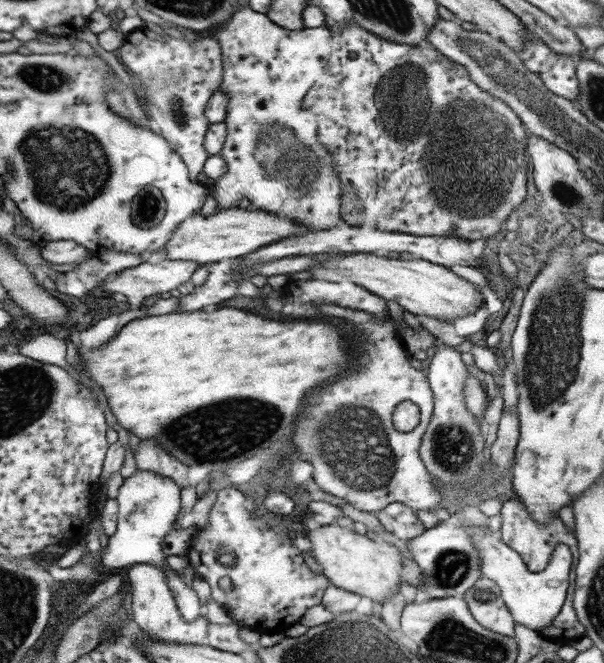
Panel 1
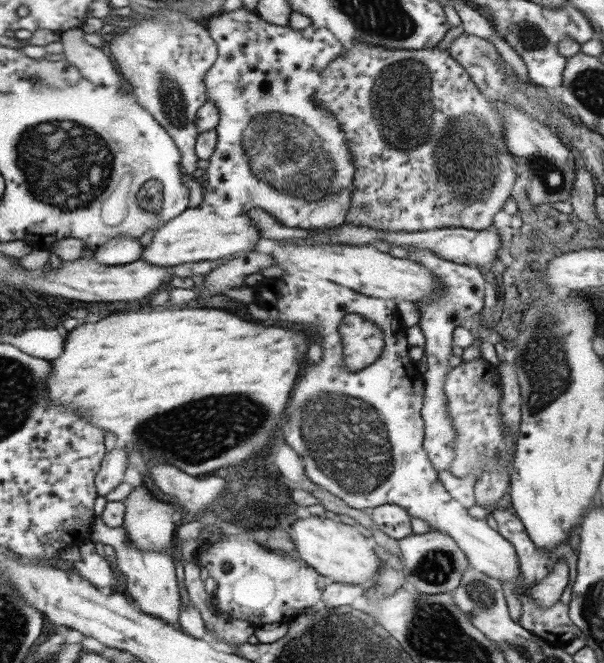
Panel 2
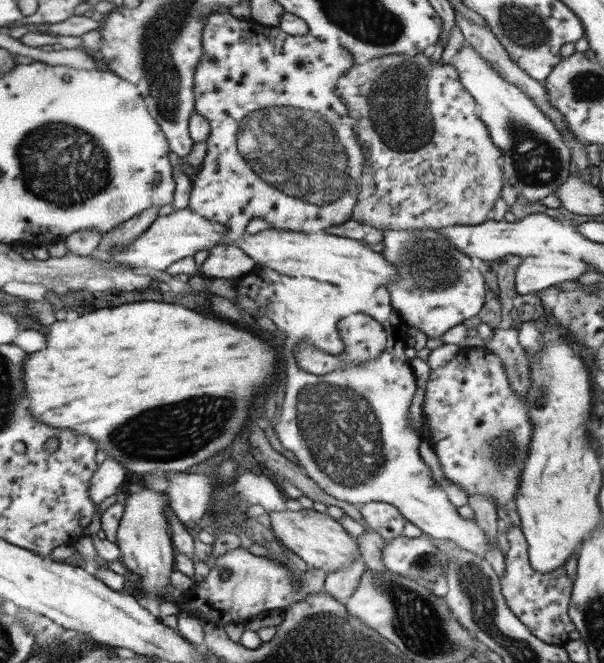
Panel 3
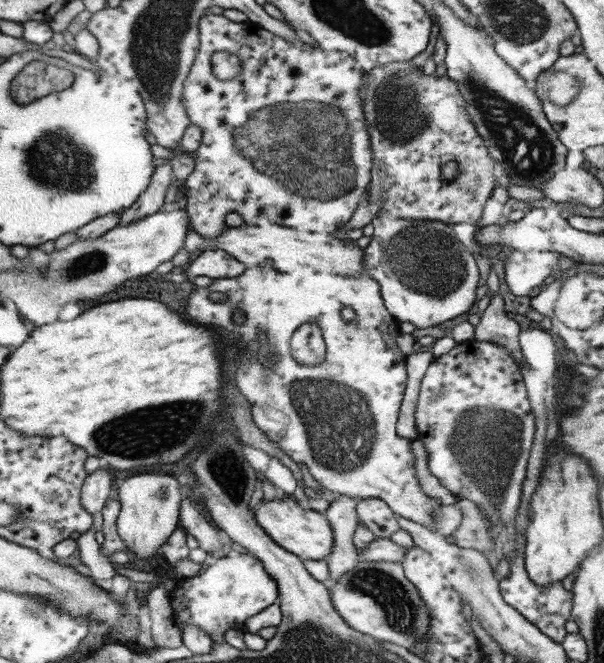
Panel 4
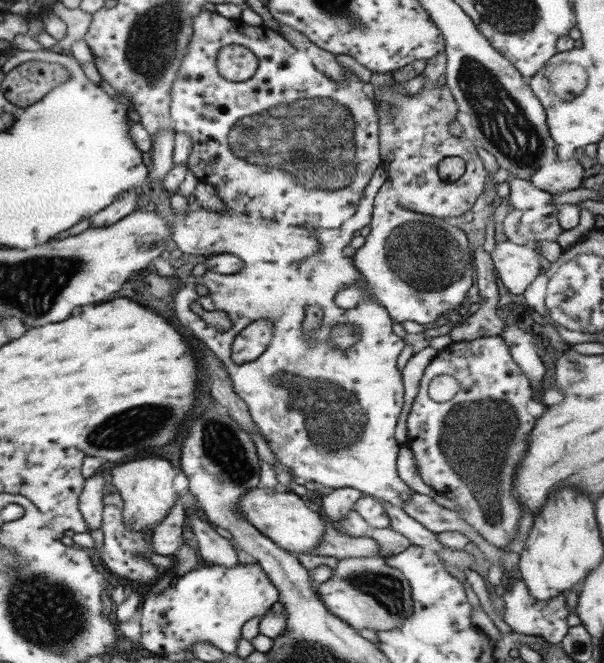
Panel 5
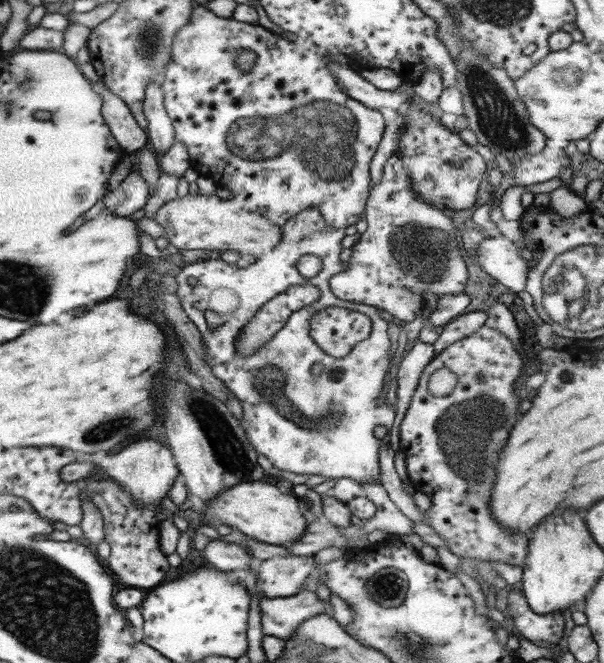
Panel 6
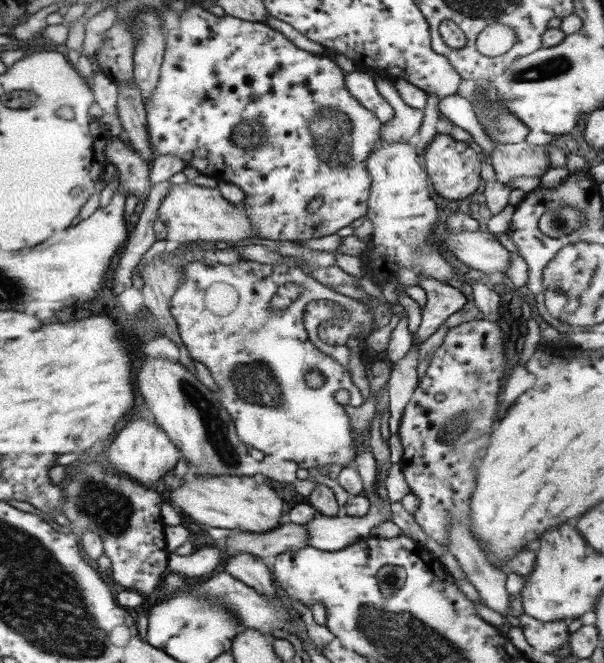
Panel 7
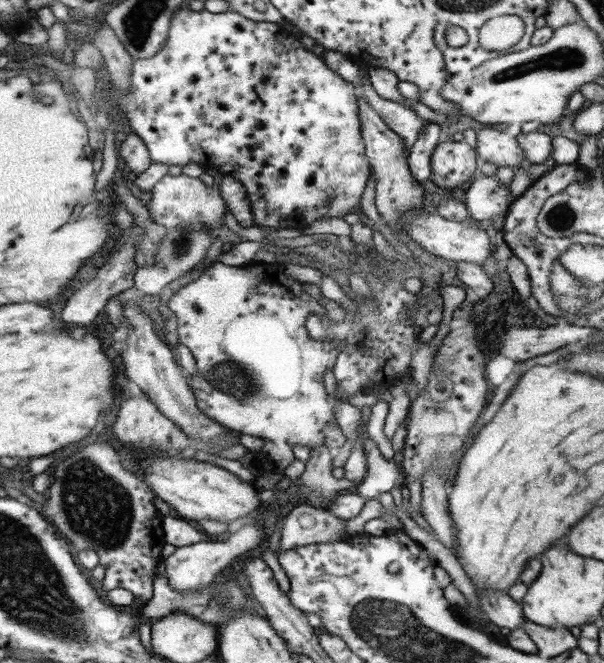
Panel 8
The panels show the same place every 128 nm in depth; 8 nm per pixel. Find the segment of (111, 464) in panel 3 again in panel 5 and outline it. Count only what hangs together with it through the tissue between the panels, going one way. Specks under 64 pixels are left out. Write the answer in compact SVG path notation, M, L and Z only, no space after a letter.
M98 475L84 479L78 496L78 511L88 528L88 532L100 528L102 523L102 498L105 481Z

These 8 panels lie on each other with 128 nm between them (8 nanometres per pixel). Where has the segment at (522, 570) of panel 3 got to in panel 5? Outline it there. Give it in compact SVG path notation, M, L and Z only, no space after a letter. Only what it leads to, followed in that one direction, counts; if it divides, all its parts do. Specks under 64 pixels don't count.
M508 578L504 581L502 600L505 608L502 619L511 631L541 637L549 644L559 644L567 633L566 618L571 612L563 595L558 595L545 601L535 600L529 595L527 588L525 588L525 583L521 579Z

